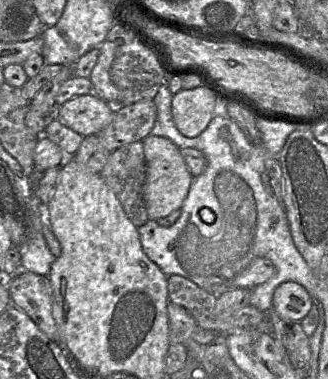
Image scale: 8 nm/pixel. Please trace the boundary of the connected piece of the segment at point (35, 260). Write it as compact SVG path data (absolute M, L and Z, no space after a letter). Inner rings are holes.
M34 230L32 237L19 247L22 269L48 276L56 257L48 248L42 232Z

